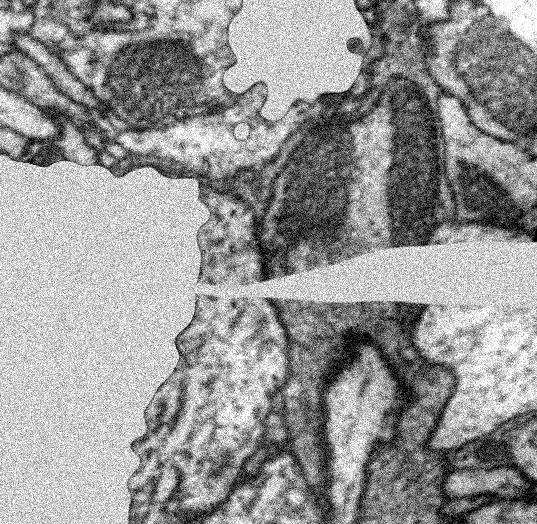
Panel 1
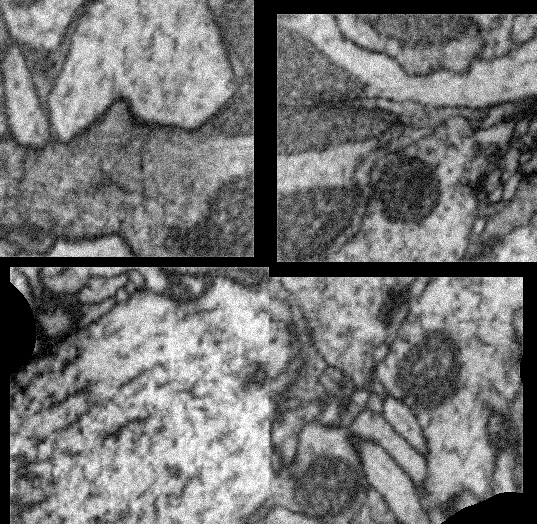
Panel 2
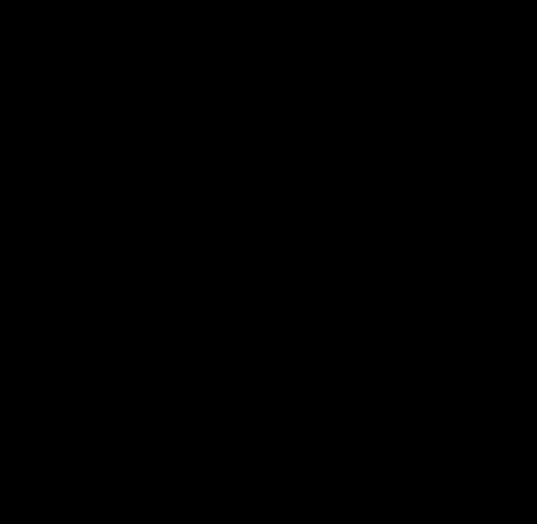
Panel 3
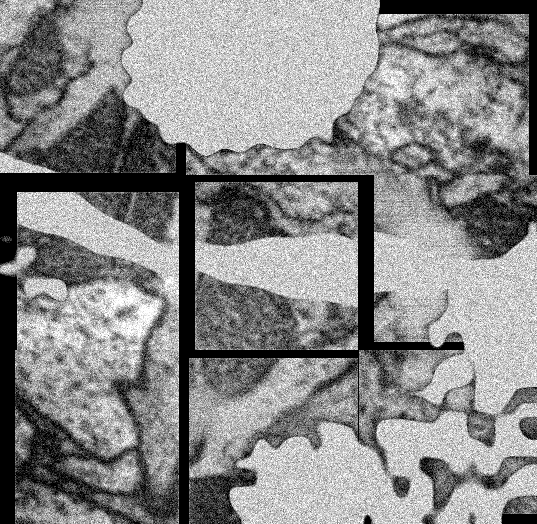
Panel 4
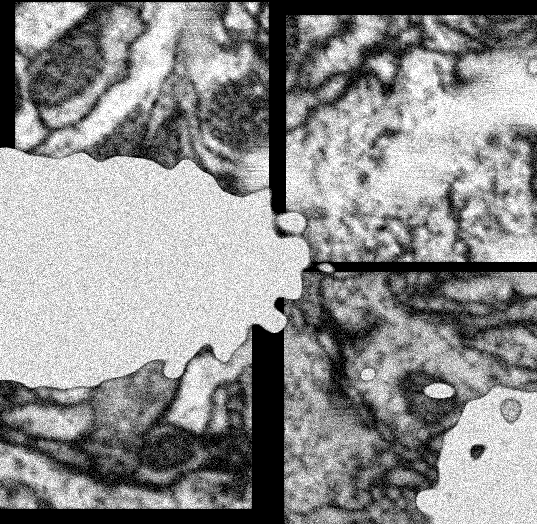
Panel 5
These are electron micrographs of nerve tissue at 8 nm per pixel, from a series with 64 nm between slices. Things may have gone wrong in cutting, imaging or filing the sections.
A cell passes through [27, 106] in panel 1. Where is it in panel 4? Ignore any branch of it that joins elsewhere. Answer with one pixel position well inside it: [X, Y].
[488, 175]

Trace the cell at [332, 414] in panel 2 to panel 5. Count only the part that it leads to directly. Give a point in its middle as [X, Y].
[410, 479]

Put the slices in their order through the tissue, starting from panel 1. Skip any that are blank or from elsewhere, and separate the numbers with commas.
1, 2, 5, 4

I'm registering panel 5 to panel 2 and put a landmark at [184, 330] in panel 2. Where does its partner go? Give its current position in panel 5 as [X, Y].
[317, 123]

